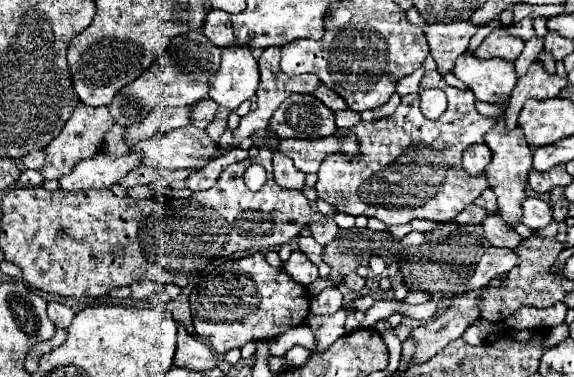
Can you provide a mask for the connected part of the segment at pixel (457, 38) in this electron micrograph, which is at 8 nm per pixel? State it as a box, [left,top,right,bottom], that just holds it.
[424,22,476,74]

